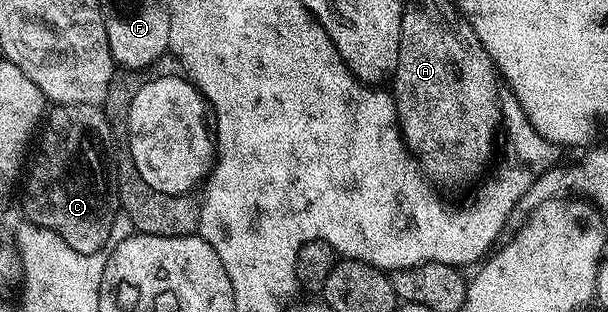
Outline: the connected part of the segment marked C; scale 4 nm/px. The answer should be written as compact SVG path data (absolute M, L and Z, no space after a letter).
M64 103L49 112L45 127L42 152L39 153L30 176L28 171L24 179L25 218L37 227L52 229L64 237L64 241L68 241L76 253L87 255L101 251L110 243L114 218L120 213L112 153L110 157L112 132L105 110L98 105Z

